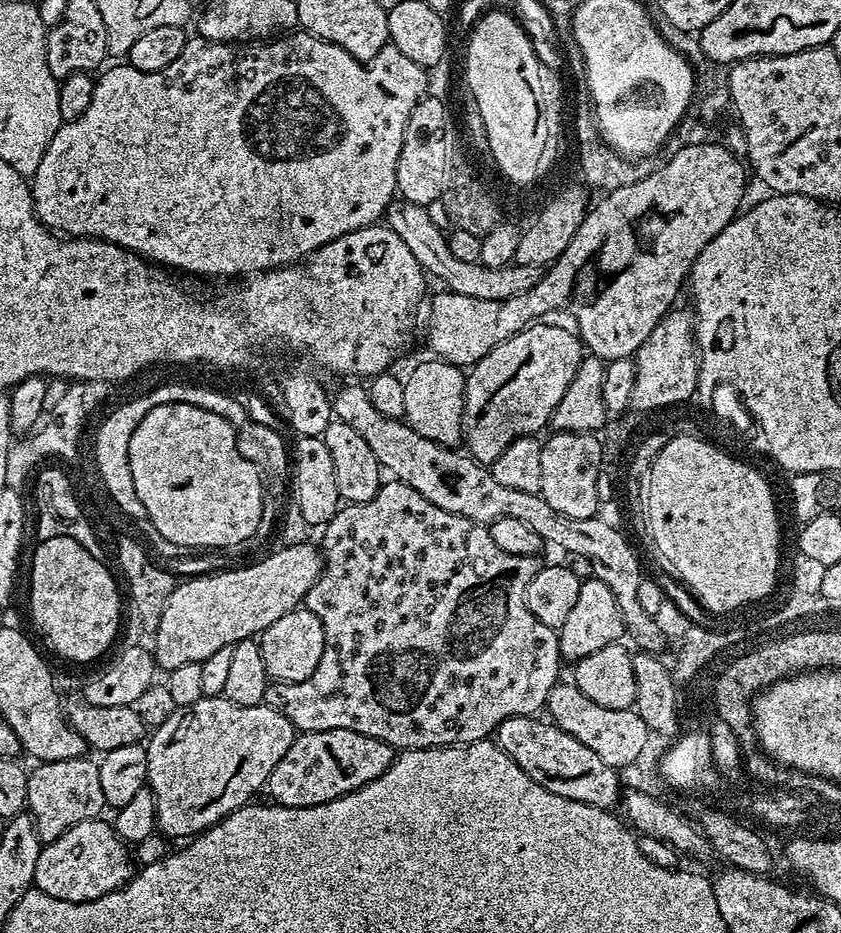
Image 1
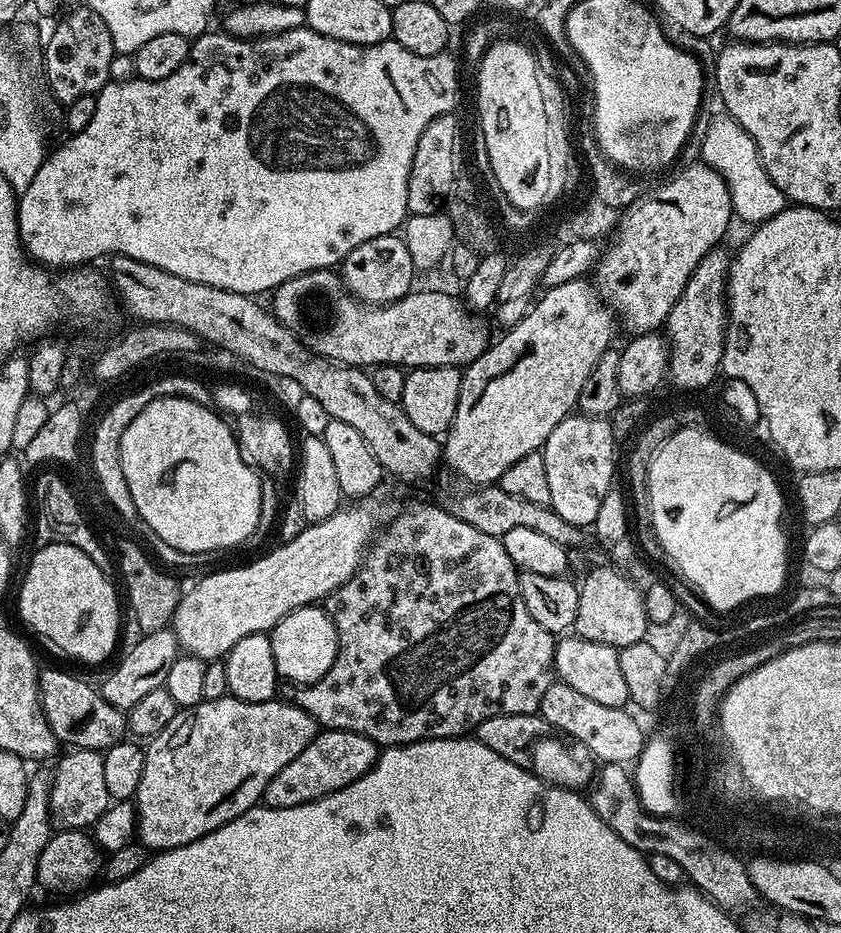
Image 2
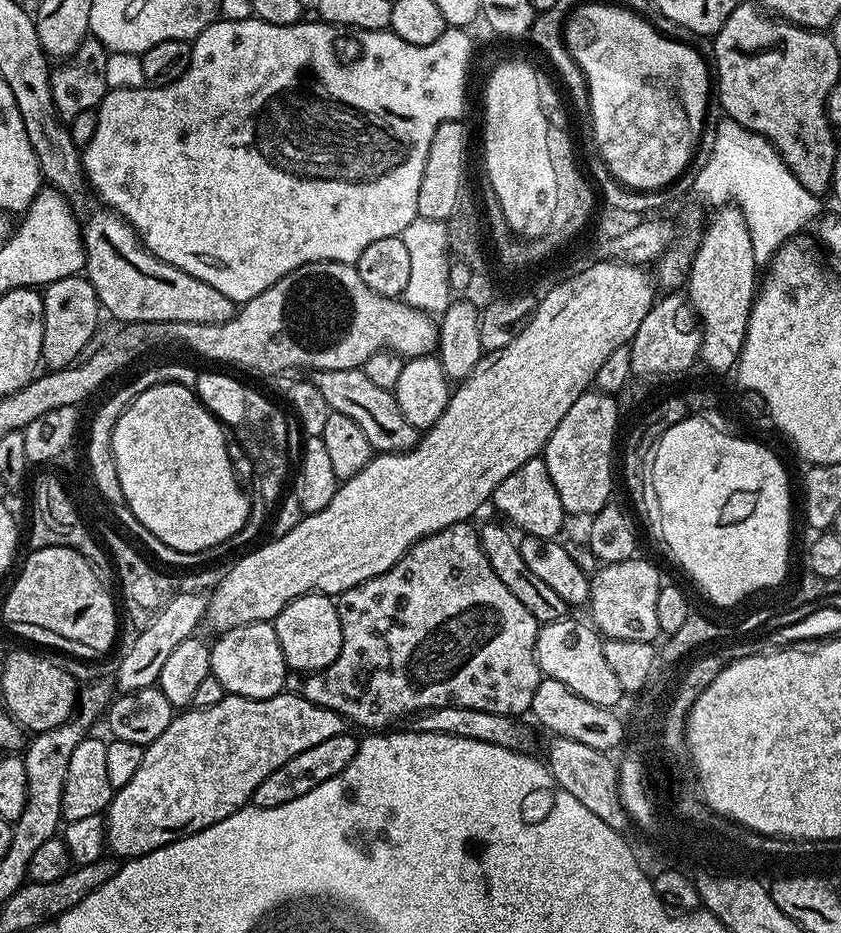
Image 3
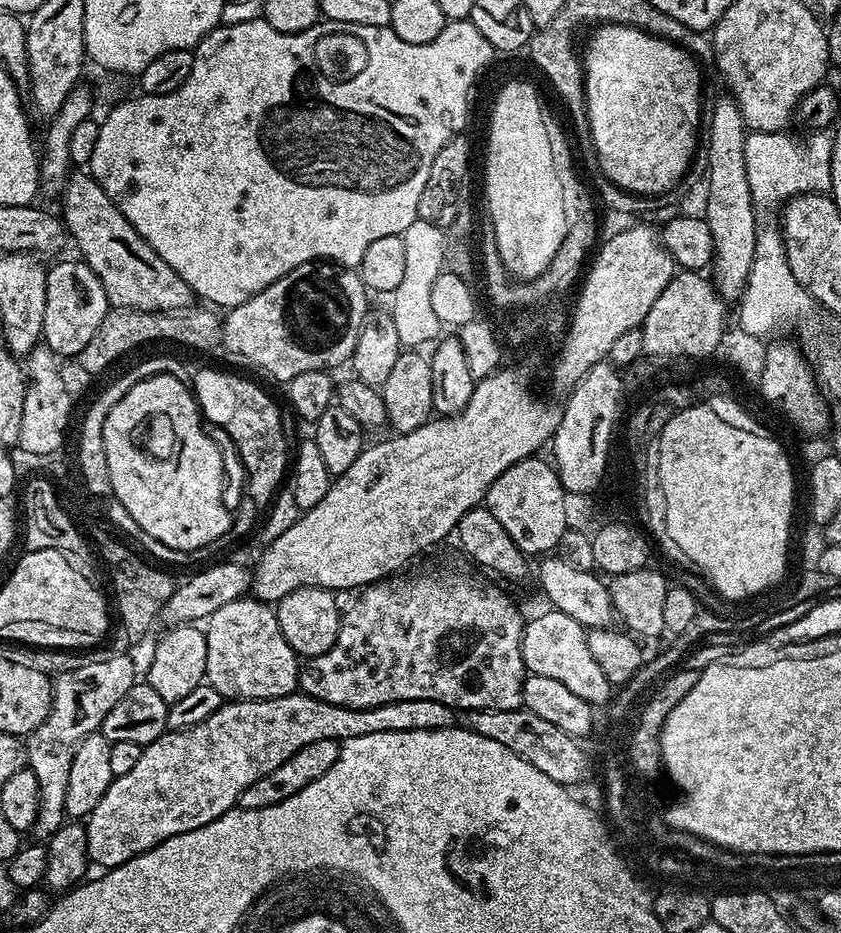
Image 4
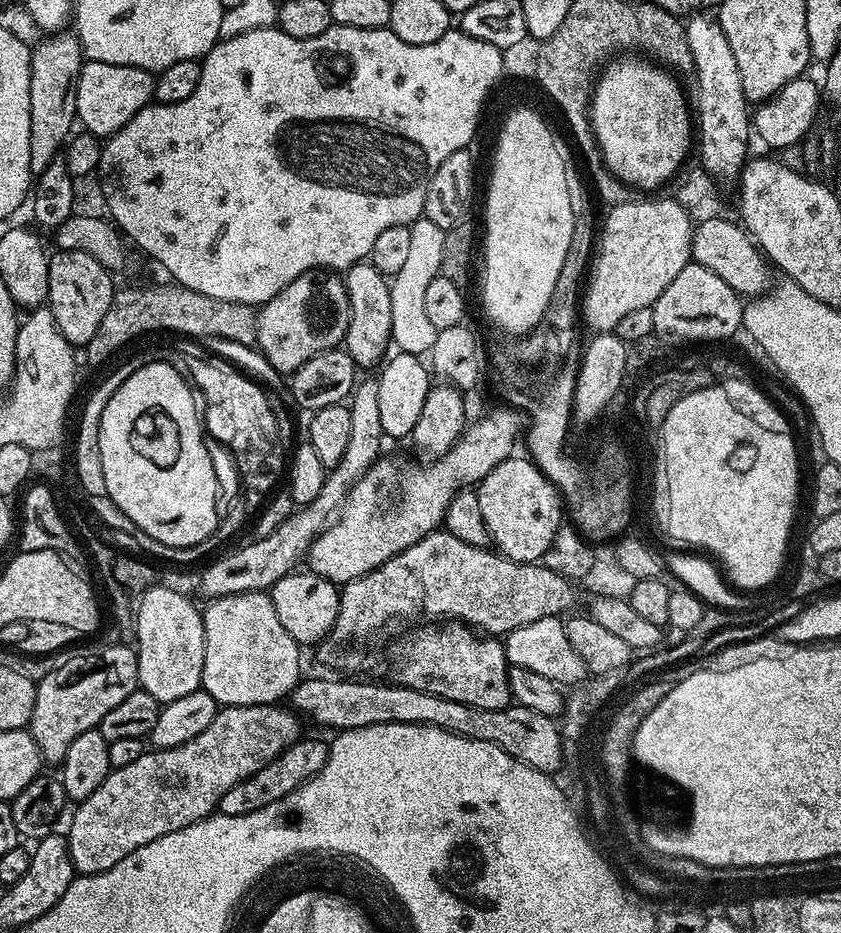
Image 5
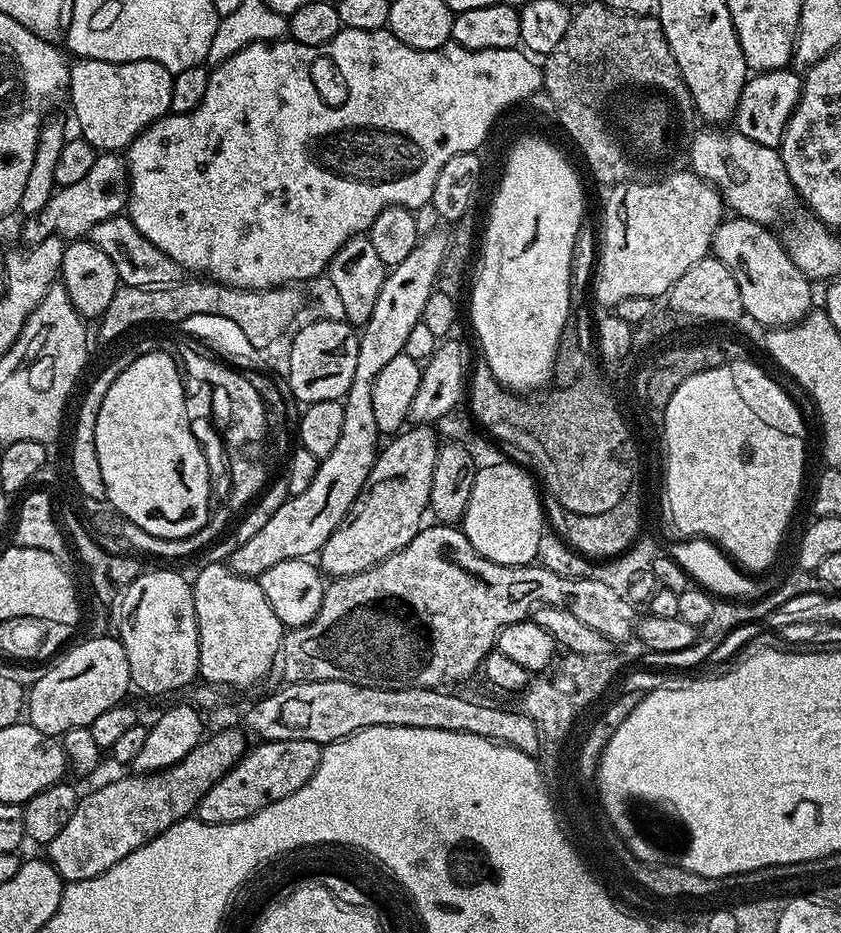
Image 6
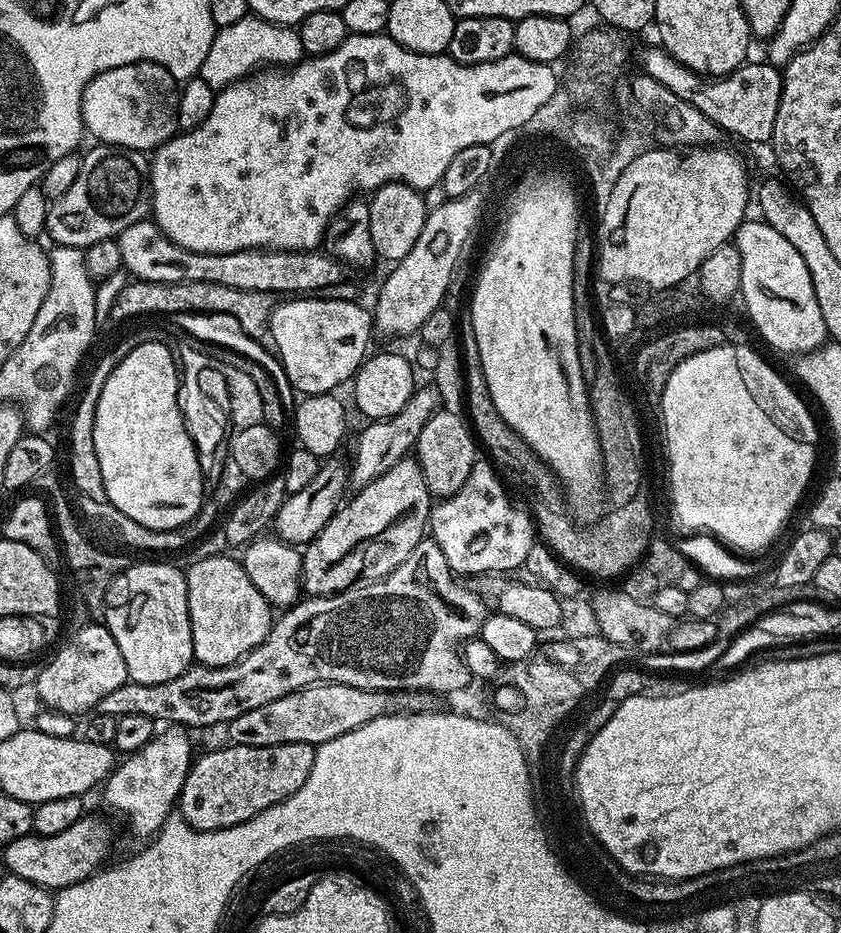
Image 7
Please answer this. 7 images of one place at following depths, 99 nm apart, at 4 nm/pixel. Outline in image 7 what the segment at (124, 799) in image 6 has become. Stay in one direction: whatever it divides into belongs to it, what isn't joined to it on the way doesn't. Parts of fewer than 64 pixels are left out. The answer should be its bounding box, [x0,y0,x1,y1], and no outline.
[2,814,111,890]

